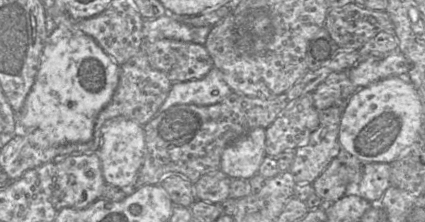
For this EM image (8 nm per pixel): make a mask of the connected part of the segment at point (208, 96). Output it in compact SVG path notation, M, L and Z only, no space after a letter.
M213 67L203 78L172 83L171 89L158 111L174 105L212 105L220 102L232 92L223 80L220 71Z

